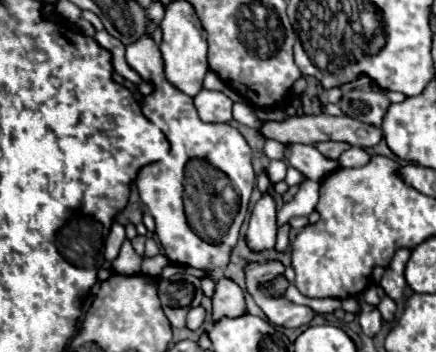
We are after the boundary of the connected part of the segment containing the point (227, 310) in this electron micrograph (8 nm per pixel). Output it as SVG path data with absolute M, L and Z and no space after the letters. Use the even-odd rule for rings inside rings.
M220 278L216 282L216 292L212 296L212 320L218 322L218 318L238 318L246 314L246 302L244 292L228 278Z

